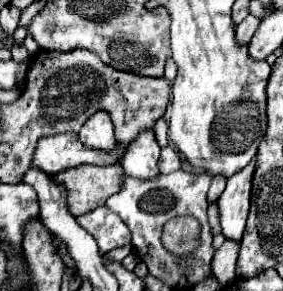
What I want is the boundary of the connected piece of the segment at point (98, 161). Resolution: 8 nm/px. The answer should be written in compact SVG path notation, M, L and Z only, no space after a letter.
M62 133L40 139L32 159L32 167L40 167L50 175L58 175L66 169L92 163L92 165L112 165L120 163L126 153L124 143L116 143L112 151L96 151L80 143L76 133Z

